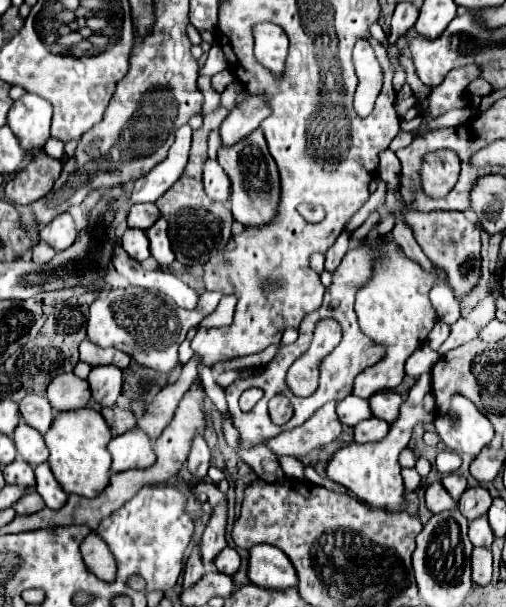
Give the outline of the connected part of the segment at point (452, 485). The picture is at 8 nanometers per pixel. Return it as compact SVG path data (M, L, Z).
M449 474L449 476L445 476L443 480L443 486L445 486L445 490L455 498L455 500L459 500L459 496L465 492L465 488L467 488L467 480L463 478L463 476L459 476L459 474Z

